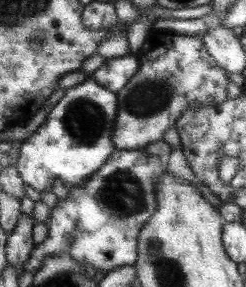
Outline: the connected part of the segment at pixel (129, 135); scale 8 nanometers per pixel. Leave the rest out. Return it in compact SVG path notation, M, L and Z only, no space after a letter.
M150 31L136 54L138 70L126 86L115 92L118 112L113 141L117 149L140 150L162 139L164 131L176 125L183 111L217 105L227 98L226 83L230 81L204 50L199 36Z

